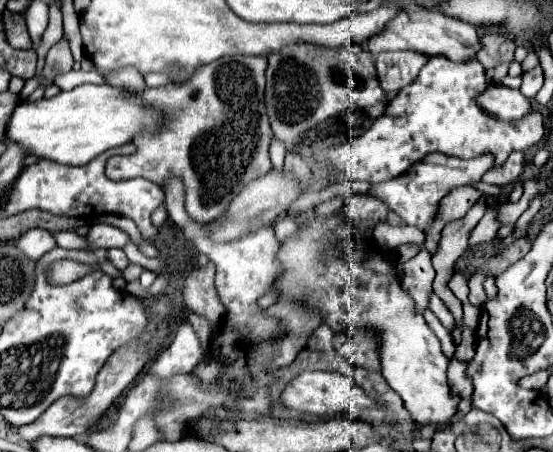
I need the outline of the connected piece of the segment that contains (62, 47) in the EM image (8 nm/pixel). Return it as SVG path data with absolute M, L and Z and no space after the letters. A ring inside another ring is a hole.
M62 37L56 45L50 47L50 51L46 55L46 65L42 69L42 77L28 79L26 85L24 85L24 89L22 89L22 93L20 93L20 99L30 97L30 93L36 87L40 87L40 85L44 85L44 87L52 85L54 83L54 77L58 73L68 73L72 69L72 63L74 61L72 61L72 53L70 53L70 47L68 47L68 39Z

